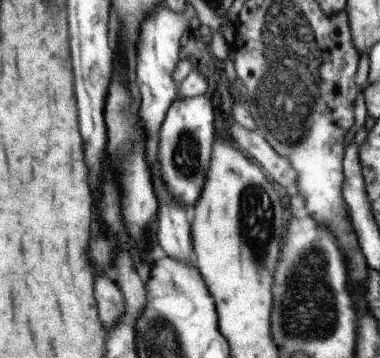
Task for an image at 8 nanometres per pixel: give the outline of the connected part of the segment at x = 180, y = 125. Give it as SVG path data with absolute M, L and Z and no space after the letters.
M207 95L176 99L168 109L164 125L160 129L160 167L162 177L172 191L172 197L180 199L184 205L194 205L198 201L215 142L214 109Z

